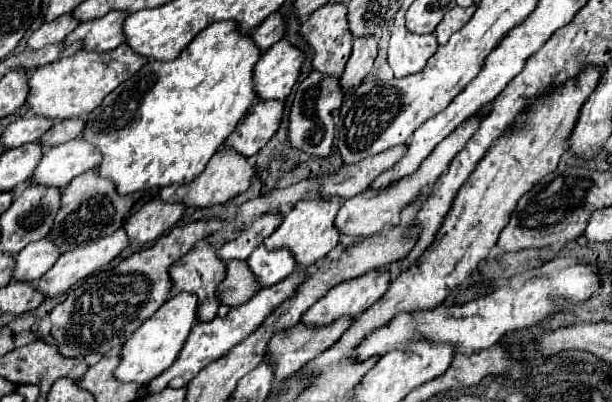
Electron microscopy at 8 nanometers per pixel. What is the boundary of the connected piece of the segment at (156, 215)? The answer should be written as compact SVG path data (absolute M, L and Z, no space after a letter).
M158 196L140 206L126 222L124 230L128 234L130 244L148 244L156 242L160 236L164 236L182 216L184 206L182 204L168 204L162 202Z

